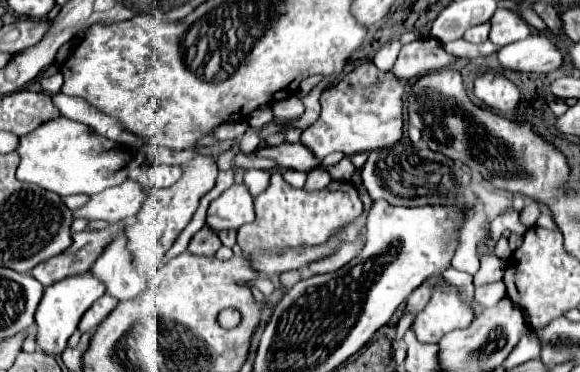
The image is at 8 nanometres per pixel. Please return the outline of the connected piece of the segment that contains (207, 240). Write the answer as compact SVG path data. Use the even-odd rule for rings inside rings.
M203 226L203 228L191 238L191 242L189 242L189 252L201 254L201 256L213 256L219 246L221 246L219 236L217 236L209 226Z

